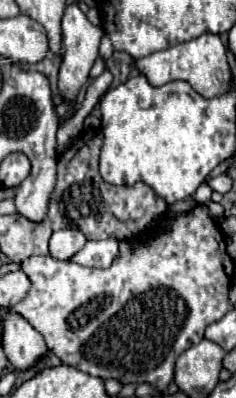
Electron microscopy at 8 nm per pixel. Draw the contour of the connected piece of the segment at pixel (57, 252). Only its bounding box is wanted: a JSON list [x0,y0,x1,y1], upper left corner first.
[50,229,86,259]

